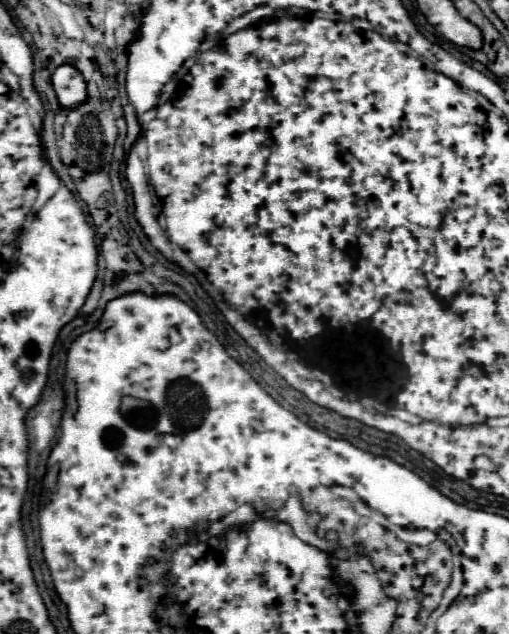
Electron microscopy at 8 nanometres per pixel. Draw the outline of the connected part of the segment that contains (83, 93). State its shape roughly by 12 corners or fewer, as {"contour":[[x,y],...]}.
{"contour":[[69,64],[53,72],[51,84],[63,108],[87,100],[83,76]]}

